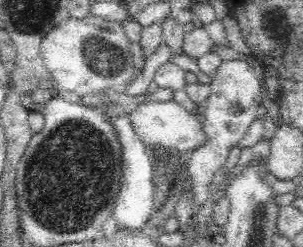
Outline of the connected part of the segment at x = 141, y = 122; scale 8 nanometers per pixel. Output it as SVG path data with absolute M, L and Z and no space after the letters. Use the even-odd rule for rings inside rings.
M175 100L142 102L136 108L129 110L127 116L131 120L137 138L147 145L149 155L153 155L153 147L157 145L175 147L179 152L190 153L195 147L205 143L205 132L201 122Z

